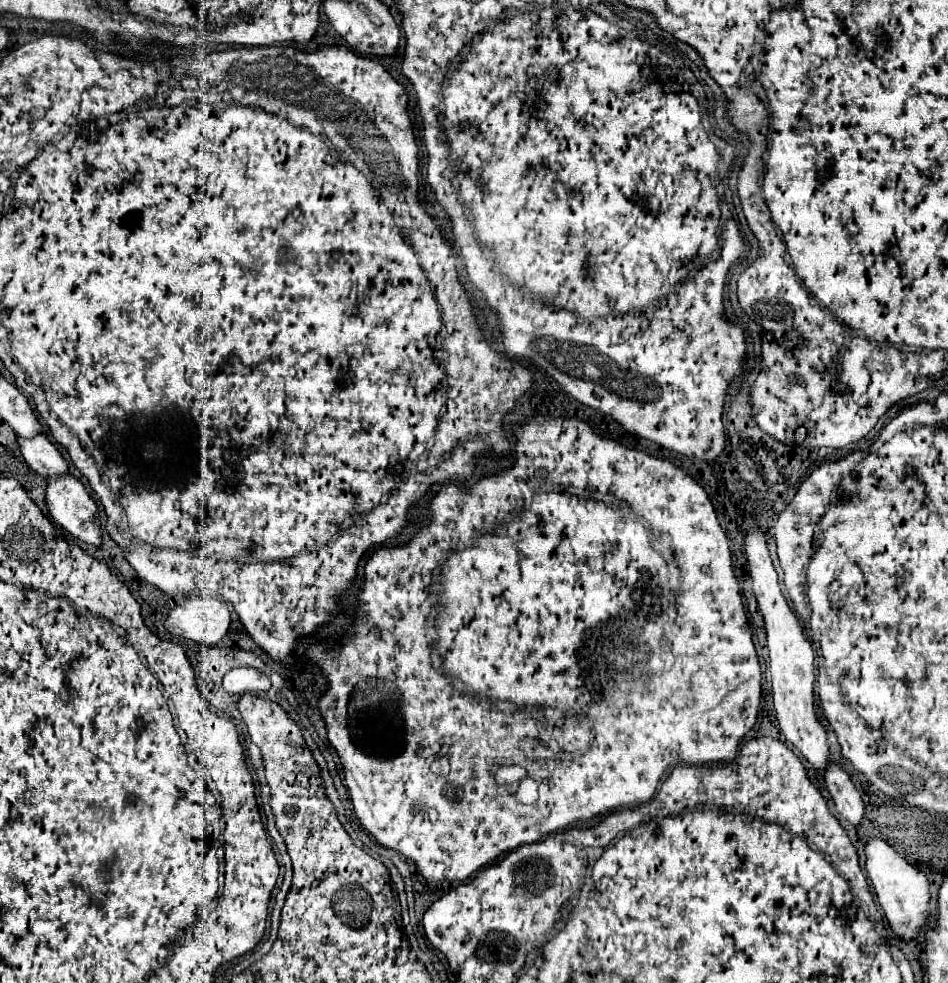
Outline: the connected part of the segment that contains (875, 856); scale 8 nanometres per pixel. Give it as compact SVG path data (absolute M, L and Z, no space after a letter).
M871 838L865 844L865 868L869 872L869 878L873 882L877 900L885 912L885 918L889 920L893 932L899 938L913 938L919 930L919 926L929 925L929 882L927 878L915 870L913 866L907 864L907 860L897 854L885 840L879 838Z

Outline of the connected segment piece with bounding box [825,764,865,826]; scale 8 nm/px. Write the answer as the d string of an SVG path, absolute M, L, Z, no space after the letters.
M831 764L825 770L825 784L835 802L837 812L845 820L849 820L853 826L857 826L863 820L865 804L863 804L859 792L855 790L855 784L851 782L849 774L841 766Z

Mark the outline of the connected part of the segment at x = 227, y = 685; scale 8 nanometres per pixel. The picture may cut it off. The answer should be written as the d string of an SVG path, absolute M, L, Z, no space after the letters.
M243 666L243 668L235 668L225 674L223 688L231 694L259 694L259 696L263 696L271 688L271 680L265 672L251 668L251 666Z

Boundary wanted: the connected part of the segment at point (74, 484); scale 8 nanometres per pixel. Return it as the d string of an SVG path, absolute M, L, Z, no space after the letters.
M61 474L61 476L49 476L47 478L47 488L45 488L45 504L49 510L49 516L61 524L67 532L71 532L75 538L89 542L93 546L101 544L101 528L99 528L99 518L97 518L97 506L87 494L85 486L75 478L73 474Z

